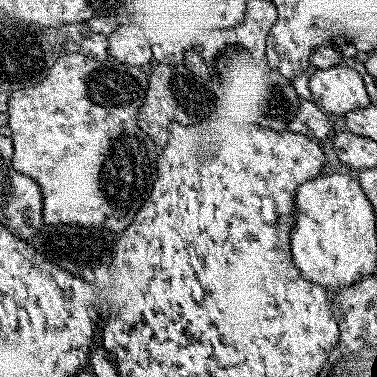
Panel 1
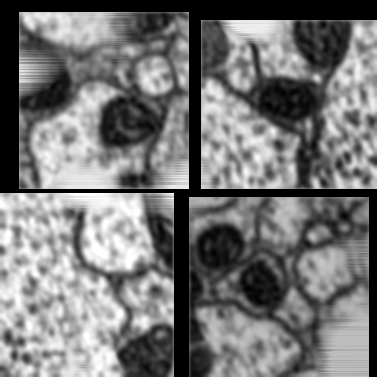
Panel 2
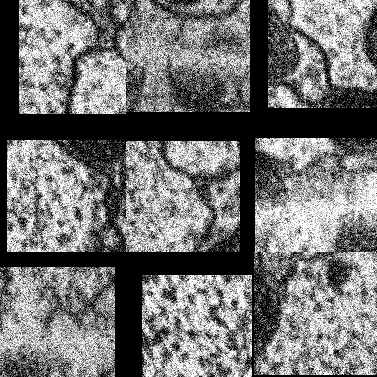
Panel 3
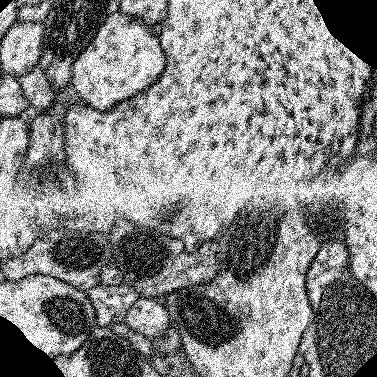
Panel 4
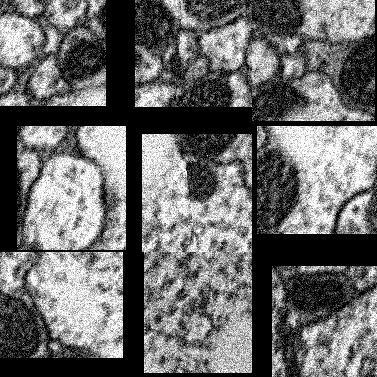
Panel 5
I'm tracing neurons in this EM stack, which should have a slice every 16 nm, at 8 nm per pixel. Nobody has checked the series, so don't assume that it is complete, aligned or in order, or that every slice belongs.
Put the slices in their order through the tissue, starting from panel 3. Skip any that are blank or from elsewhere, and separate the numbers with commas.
3, 4, 2, 1, 5

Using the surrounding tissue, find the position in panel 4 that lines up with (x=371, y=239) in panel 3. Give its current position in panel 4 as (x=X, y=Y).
(x=206, y=309)

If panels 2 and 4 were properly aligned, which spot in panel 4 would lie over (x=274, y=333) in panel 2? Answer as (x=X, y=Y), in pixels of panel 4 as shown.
(x=76, y=143)

